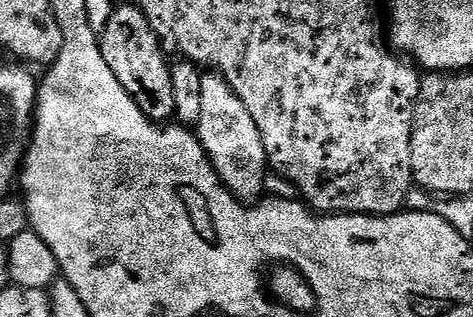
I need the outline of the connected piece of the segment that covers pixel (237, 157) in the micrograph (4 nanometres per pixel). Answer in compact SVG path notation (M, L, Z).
M207 72L201 84L201 120L197 127L199 143L205 148L217 176L229 192L241 202L254 204L264 197L267 186L267 153L261 144L261 132L249 116L249 108L241 104L237 92L219 74Z

